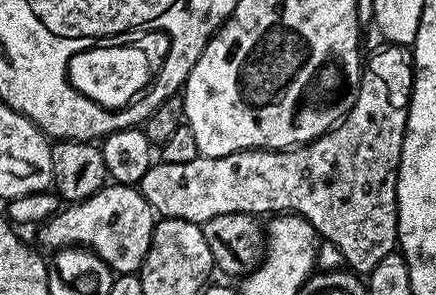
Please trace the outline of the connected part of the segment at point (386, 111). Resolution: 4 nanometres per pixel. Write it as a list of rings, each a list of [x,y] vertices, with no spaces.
[[[394,44],[384,45],[384,50],[379,50],[371,59],[366,59],[359,76],[359,91],[355,97],[355,103],[349,108],[349,112],[340,122],[326,130],[319,138],[313,139],[302,146],[293,146],[289,150],[238,150],[229,156],[220,158],[198,157],[189,160],[189,164],[169,164],[159,160],[151,165],[149,172],[141,176],[137,189],[143,193],[145,200],[159,218],[180,218],[200,224],[213,220],[213,216],[225,216],[226,214],[253,214],[256,216],[274,216],[284,212],[299,214],[309,224],[313,224],[315,233],[324,243],[332,242],[339,249],[339,254],[344,258],[346,265],[354,273],[366,276],[371,269],[381,261],[384,256],[396,253],[399,241],[399,209],[397,208],[397,180],[399,179],[399,165],[401,164],[401,148],[407,131],[407,110],[411,107],[411,91],[415,85],[415,71],[413,69],[413,54],[410,49]]]

